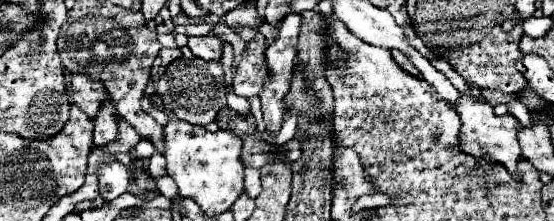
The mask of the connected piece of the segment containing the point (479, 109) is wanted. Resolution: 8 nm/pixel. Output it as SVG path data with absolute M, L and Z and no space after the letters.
M469 83L471 93L461 93L457 99L457 113L461 117L461 131L459 131L459 149L467 155L481 157L493 163L519 163L519 141L517 141L517 131L519 131L519 121L511 115L495 117L493 107L481 99L481 91Z

